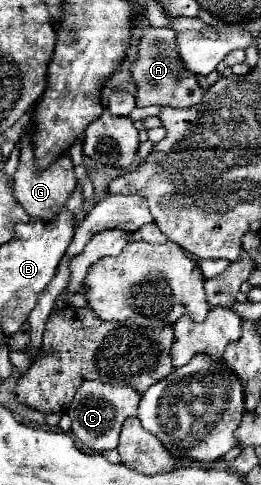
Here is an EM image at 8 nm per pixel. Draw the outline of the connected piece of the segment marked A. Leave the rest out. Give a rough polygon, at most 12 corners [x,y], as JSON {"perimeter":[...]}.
{"perimeter":[[146,26],[132,64],[136,106],[202,100],[176,32]]}

